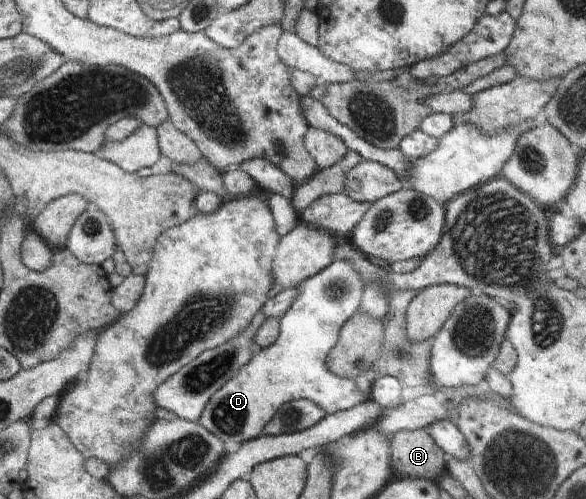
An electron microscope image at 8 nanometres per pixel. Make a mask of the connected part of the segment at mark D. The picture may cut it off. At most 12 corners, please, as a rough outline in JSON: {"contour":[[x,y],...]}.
{"contour":[[336,259],[300,281],[277,341],[198,423],[253,440],[286,403],[327,414],[370,399],[326,367],[364,283]]}

